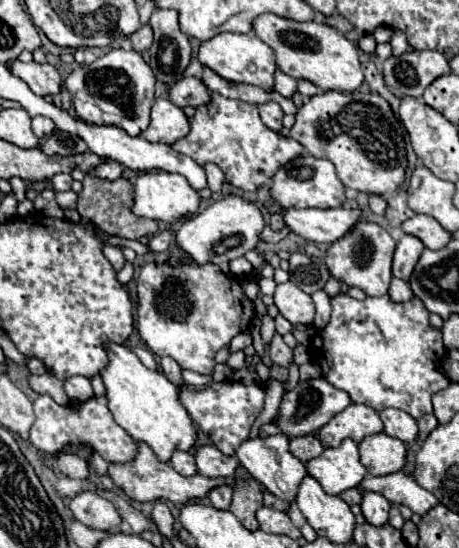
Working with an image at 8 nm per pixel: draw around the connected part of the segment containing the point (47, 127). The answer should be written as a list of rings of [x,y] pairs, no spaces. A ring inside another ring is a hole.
[[[36,116],[32,118],[32,130],[38,138],[46,138],[52,134],[54,130],[54,122],[50,118],[44,118],[44,116]]]

